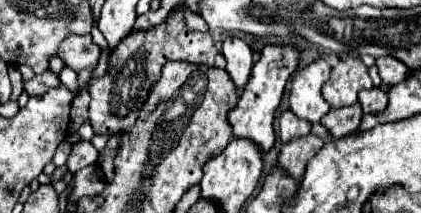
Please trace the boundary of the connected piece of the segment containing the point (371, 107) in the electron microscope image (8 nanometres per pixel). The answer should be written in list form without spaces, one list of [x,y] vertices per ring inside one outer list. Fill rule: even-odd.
[[[372,88],[372,90],[360,90],[358,92],[358,104],[362,106],[364,114],[378,114],[386,108],[388,104],[388,96],[386,92],[382,92],[380,88]]]

